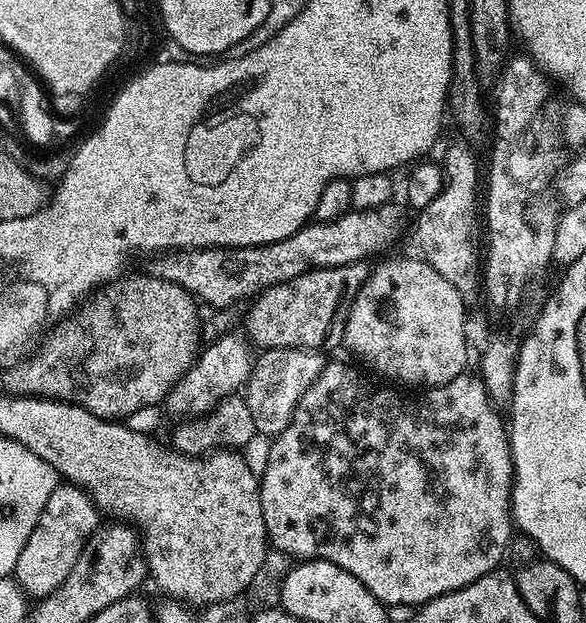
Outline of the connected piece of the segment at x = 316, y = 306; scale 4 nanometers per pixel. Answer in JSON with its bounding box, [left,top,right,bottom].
[246,262,371,352]

